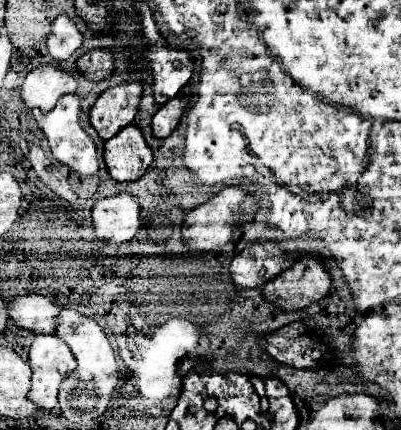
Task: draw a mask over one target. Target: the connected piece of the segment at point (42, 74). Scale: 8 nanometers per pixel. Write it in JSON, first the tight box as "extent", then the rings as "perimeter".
{"extent":[21,63,77,111],"perimeter":[[[45,63],[33,67],[21,87],[21,97],[29,109],[39,107],[41,111],[49,111],[55,107],[57,99],[65,93],[77,91],[77,79],[73,73],[63,71],[57,65]]]}

